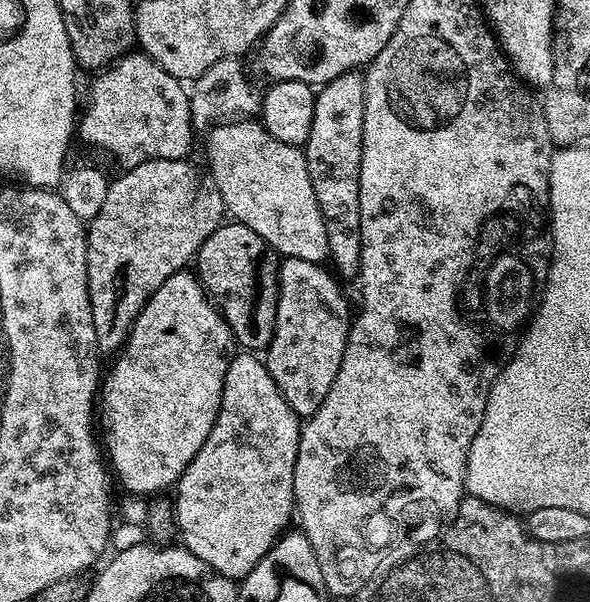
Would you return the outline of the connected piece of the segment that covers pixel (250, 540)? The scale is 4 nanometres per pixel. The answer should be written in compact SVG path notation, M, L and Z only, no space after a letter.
M244 350L233 355L224 379L224 393L214 426L202 442L202 450L194 454L190 466L174 485L176 508L174 524L180 527L183 547L210 565L216 572L233 580L248 575L258 561L274 547L293 523L294 462L298 458L301 417L282 398L267 363L259 355Z

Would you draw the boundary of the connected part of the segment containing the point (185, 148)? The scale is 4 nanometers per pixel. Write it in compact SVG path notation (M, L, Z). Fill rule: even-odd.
M131 52L101 69L88 92L88 106L78 120L78 136L110 154L123 169L148 160L183 160L189 157L194 129L191 124L189 91L168 71L141 52Z

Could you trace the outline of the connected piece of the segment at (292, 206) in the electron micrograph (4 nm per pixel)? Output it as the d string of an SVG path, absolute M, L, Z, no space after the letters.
M256 118L218 123L207 136L206 168L218 186L218 194L222 194L227 215L237 224L250 226L250 230L254 230L254 234L281 257L324 264L329 259L326 222L322 222L322 210L318 210L318 198L314 198L314 186L310 186L310 170L303 151L295 144L278 142L278 138L274 138L274 134L270 134L270 130L266 130Z

